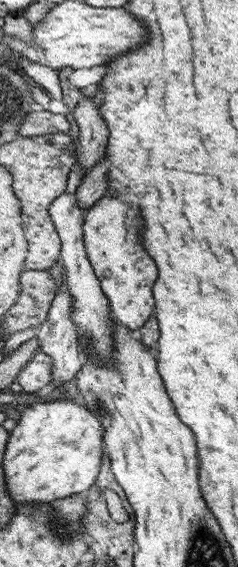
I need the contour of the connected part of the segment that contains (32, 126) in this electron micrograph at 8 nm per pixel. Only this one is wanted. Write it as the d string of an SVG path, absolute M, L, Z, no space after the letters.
M49 110L29 112L21 122L17 131L19 136L40 136L57 132L69 132L70 123L63 114L55 114Z

